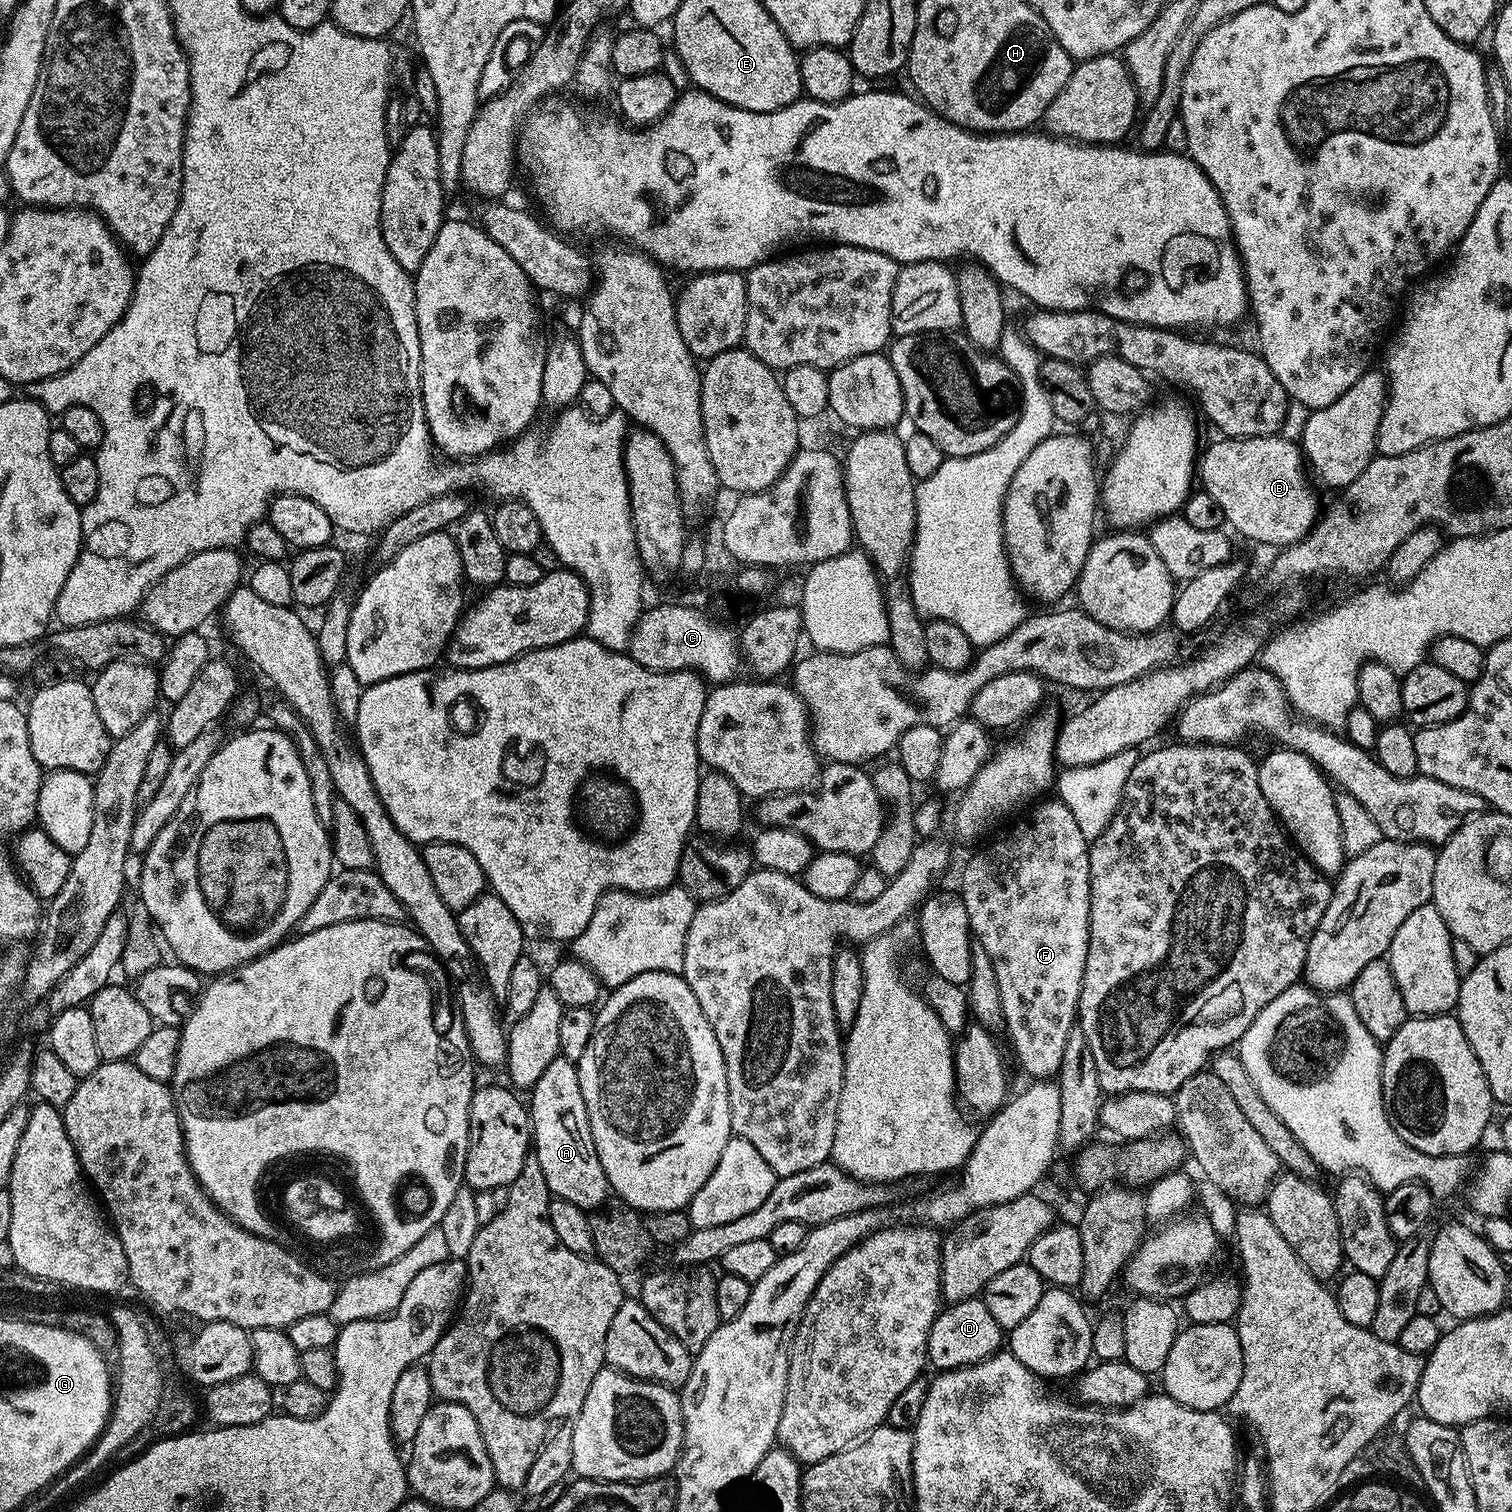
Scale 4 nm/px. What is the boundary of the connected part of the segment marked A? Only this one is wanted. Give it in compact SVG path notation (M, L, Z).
M558 1055L530 1089L531 1143L538 1158L538 1166L542 1166L542 1174L546 1174L546 1186L552 1191L553 1197L574 1202L574 1206L585 1210L595 1210L609 1199L610 1189L598 1158L598 1150L594 1146L576 1069L575 1063L564 1055Z

